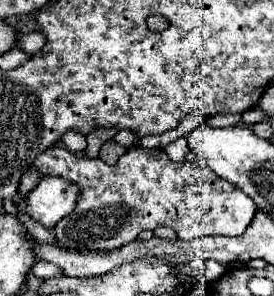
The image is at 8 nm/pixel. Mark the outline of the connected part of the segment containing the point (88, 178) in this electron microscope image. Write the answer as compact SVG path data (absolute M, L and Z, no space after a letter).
M59 143L43 151L33 163L33 169L39 171L43 177L61 177L79 187L79 199L73 213L69 213L67 217L63 217L63 221L55 225L57 243L65 245L67 249L117 249L117 245L125 245L125 241L135 241L141 231L145 229L153 231L161 225L171 227L181 241L191 241L205 235L235 237L247 229L249 221L253 219L253 213L257 211L251 197L233 187L233 183L217 177L203 161L195 159L173 163L169 161L163 149L131 147L117 161L115 167L109 167L101 159L77 157Z

